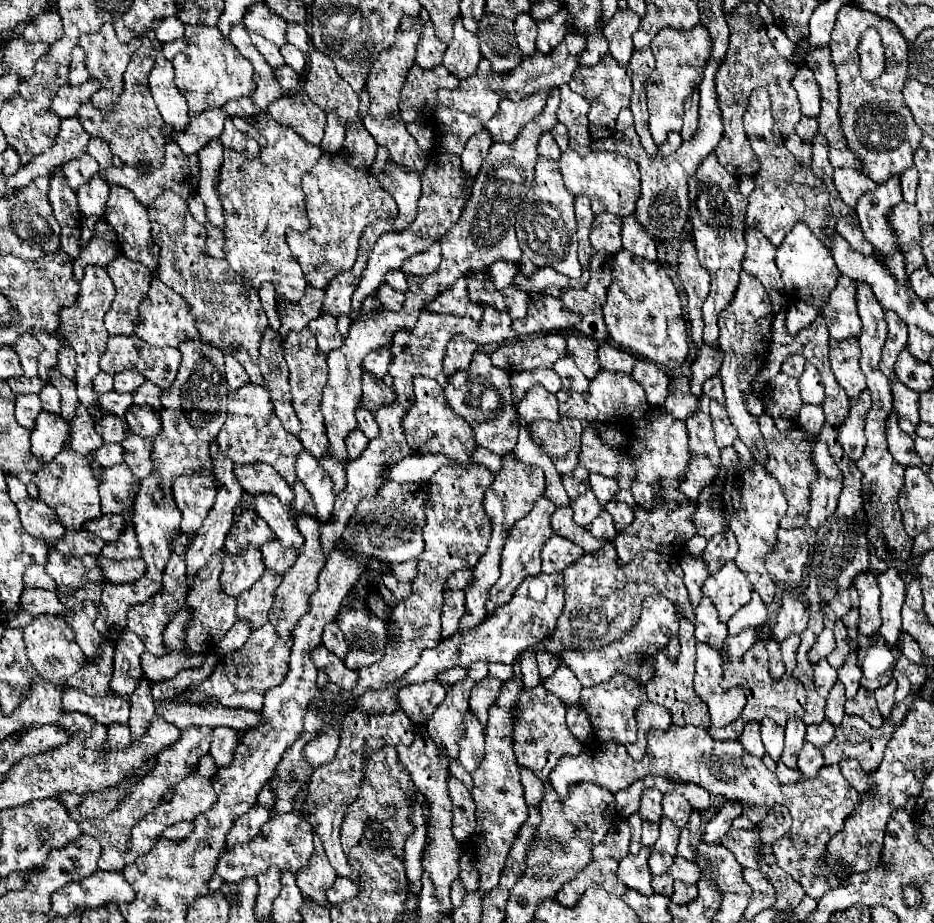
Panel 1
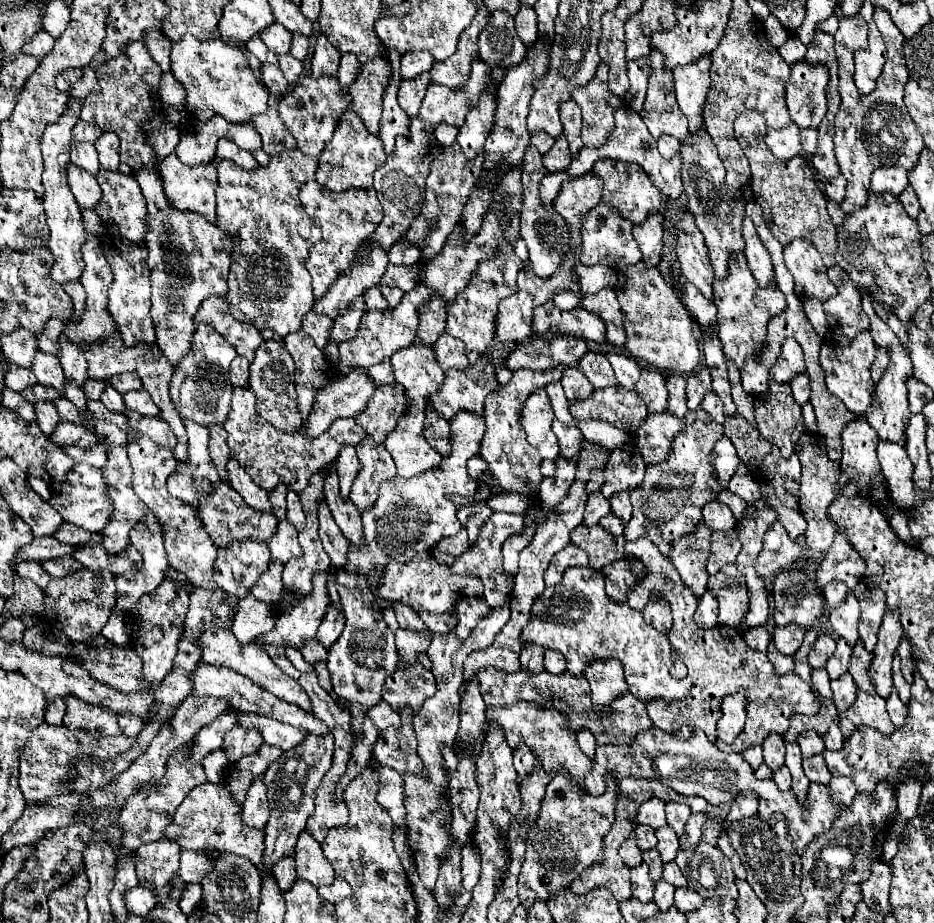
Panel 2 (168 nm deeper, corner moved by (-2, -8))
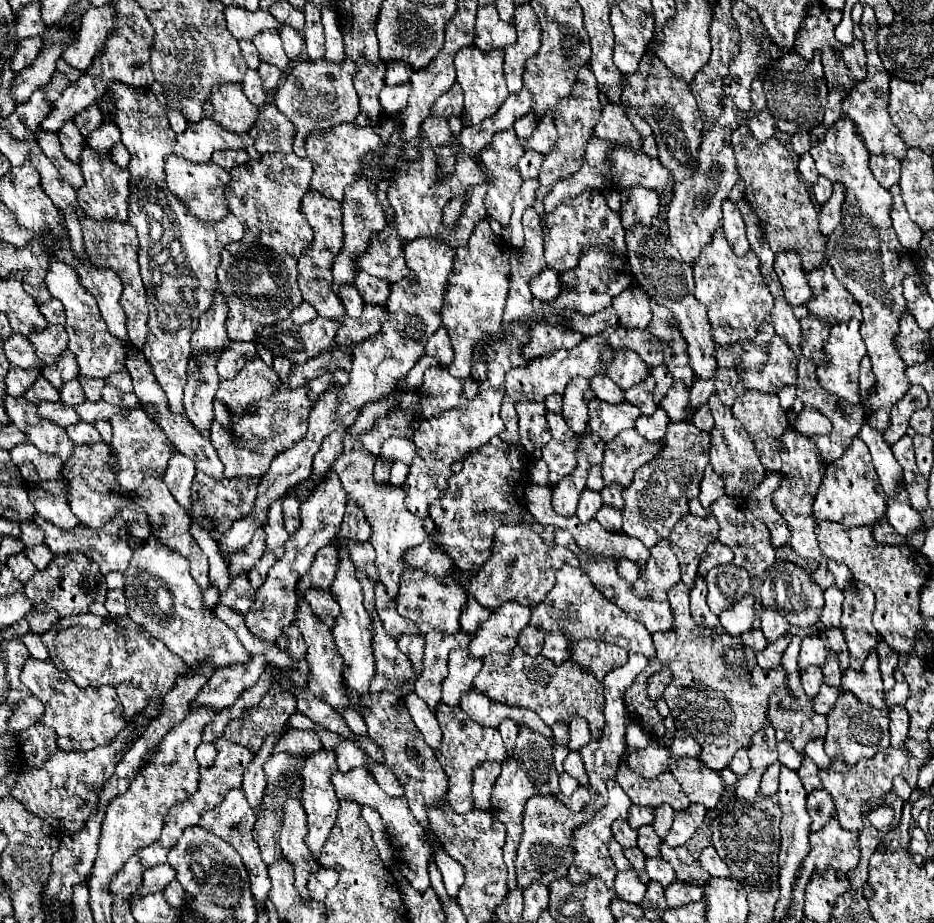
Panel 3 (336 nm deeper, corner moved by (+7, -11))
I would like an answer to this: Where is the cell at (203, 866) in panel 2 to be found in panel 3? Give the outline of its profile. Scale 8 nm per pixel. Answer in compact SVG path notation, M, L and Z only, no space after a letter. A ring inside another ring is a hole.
M158 864L142 874L142 886L132 898L162 892L164 886L168 886L172 880L174 880L174 868L170 868L170 864Z

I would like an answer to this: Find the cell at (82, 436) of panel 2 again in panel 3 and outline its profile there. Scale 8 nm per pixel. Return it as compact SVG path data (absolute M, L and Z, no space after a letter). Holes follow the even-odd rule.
M78 422L78 424L72 424L70 428L66 428L66 432L68 432L68 436L70 436L70 440L74 444L94 444L94 442L102 442L102 436L94 428L94 424Z

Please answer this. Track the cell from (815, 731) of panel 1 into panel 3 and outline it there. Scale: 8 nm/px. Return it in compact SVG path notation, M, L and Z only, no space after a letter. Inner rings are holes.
M784 740L784 742L778 742L778 762L790 770L798 770L802 756L798 756L794 746L788 740Z

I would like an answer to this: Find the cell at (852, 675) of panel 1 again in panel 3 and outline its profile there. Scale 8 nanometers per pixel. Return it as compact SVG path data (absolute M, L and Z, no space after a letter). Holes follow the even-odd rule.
M828 684L820 686L820 692L812 700L812 708L818 714L828 714L830 708L836 704L836 698L840 696L840 688L832 688Z

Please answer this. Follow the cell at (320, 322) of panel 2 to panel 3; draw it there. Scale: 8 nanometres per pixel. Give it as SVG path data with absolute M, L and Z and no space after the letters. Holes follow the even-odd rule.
M302 302L298 308L294 308L294 312L290 312L290 316L292 316L292 320L294 320L294 322L298 322L298 324L304 324L304 322L310 322L310 320L314 320L314 318L318 316L318 312L314 312L314 308L312 308L310 304Z

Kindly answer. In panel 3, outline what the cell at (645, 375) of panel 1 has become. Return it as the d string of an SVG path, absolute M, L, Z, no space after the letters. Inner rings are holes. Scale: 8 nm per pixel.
M646 376L644 380L640 380L638 384L634 384L628 392L626 392L626 400L634 406L640 408L642 414L650 416L658 406L652 400L652 390L654 390L654 378Z

